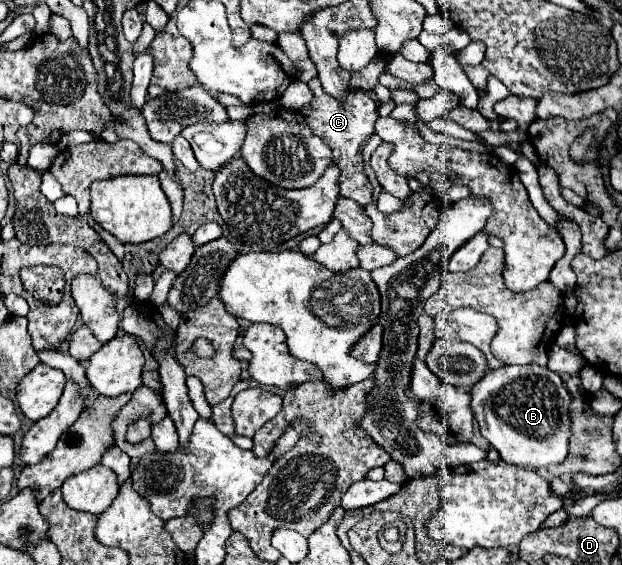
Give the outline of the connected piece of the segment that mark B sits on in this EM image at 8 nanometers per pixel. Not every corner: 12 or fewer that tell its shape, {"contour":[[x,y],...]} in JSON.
{"contour":[[545,366],[489,370],[471,388],[507,464],[569,452],[571,396]]}

